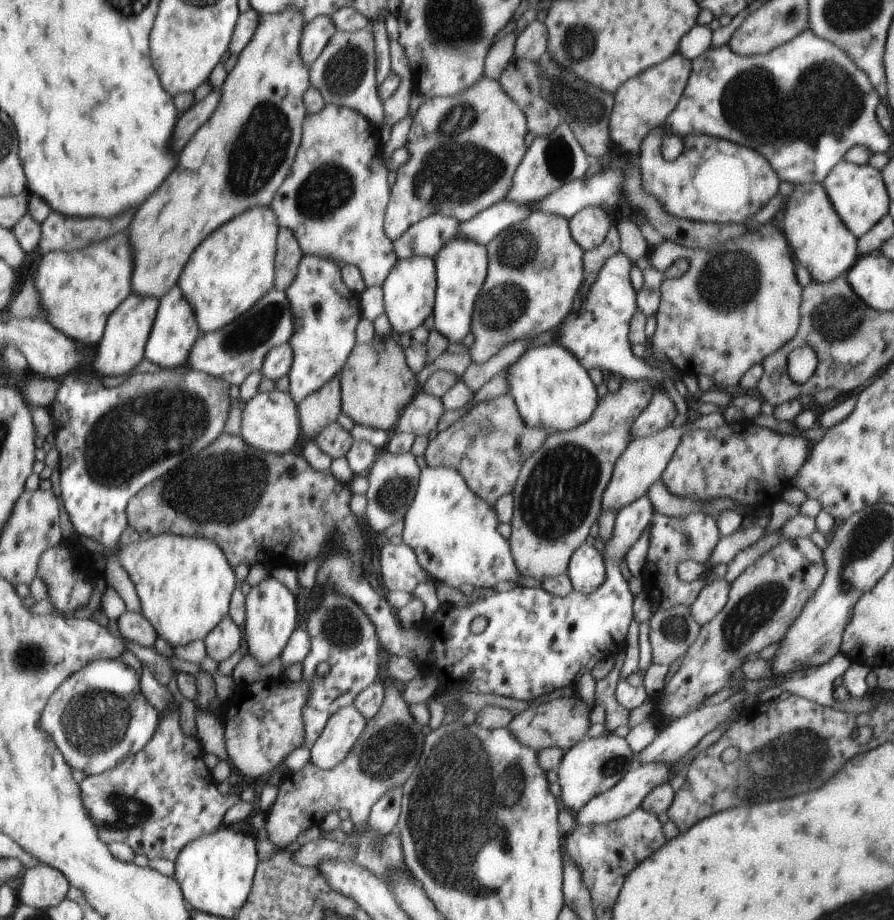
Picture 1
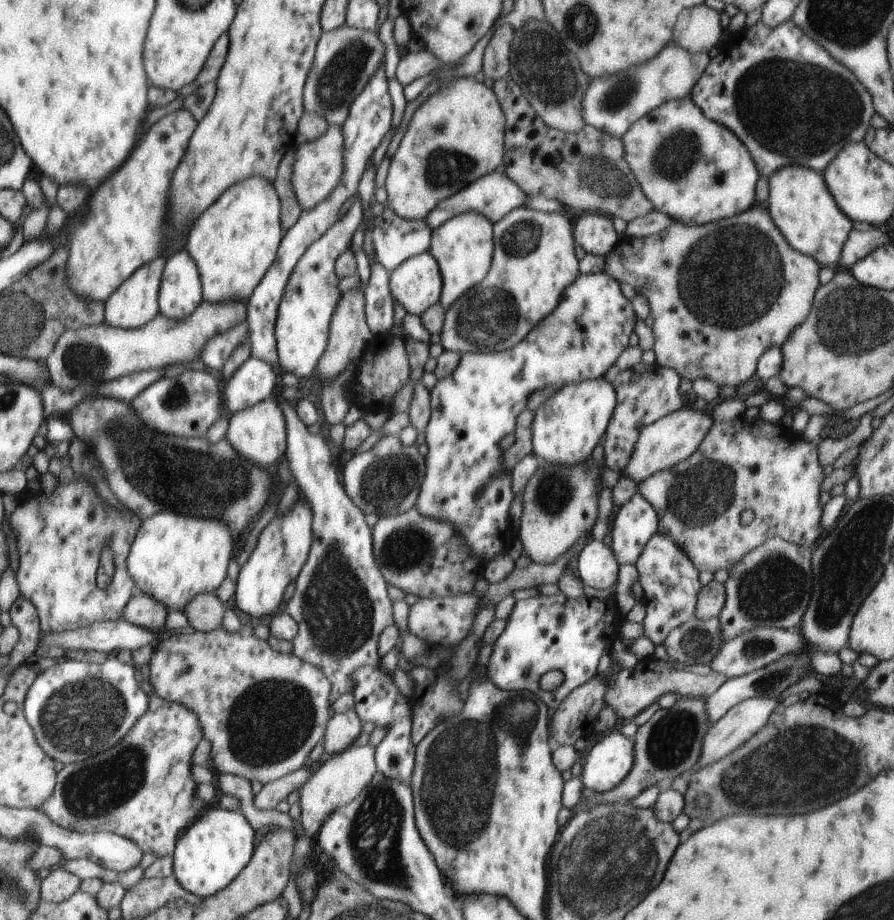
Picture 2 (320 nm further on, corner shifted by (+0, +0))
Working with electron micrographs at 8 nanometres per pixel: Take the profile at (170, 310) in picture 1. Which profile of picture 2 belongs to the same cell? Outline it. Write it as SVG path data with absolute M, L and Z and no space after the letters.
M185 248L166 259L159 290L159 312L169 319L182 320L203 300L200 273Z

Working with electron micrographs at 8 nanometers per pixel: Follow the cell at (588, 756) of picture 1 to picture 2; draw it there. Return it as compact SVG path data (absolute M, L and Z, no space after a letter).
M621 731L606 734L586 756L580 776L584 788L594 793L612 790L626 778L634 757L634 742Z

